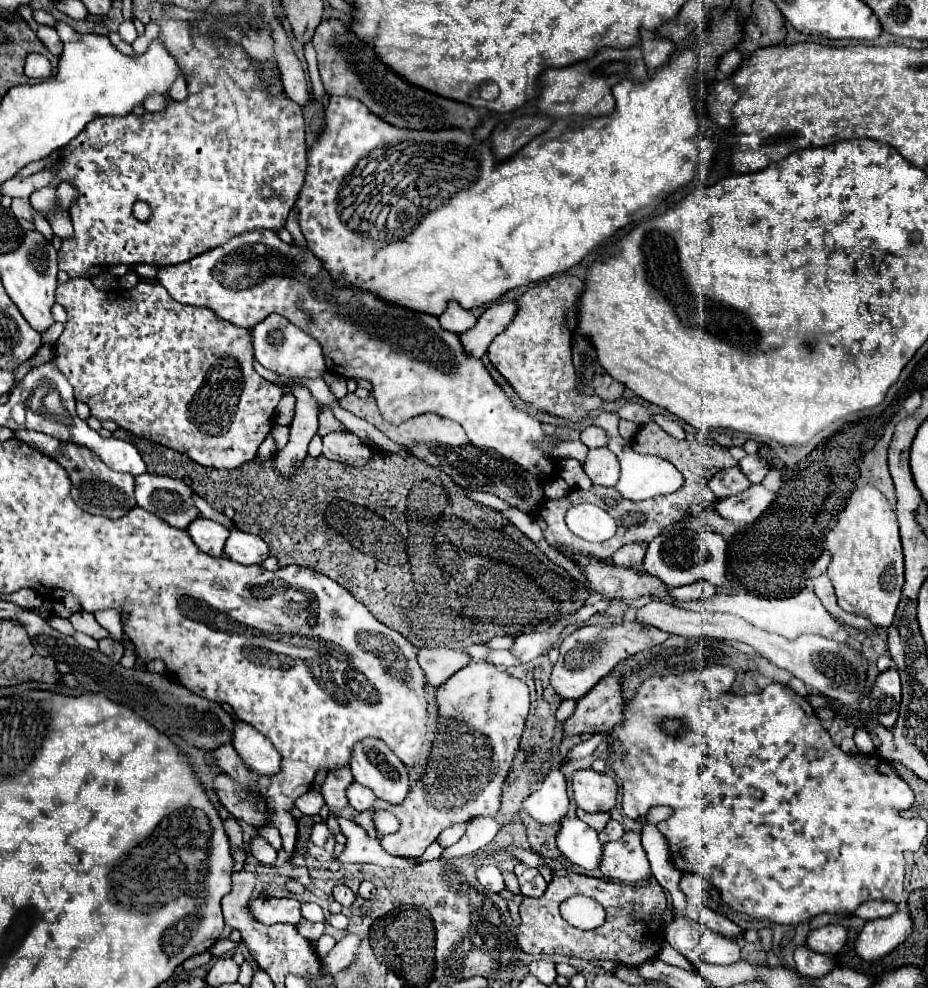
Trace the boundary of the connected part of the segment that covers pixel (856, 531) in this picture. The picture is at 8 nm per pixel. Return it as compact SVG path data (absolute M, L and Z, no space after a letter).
M874 487L856 489L824 541L832 557L828 577L836 589L838 605L848 613L864 615L876 627L890 627L904 583L904 559L898 521L888 499Z

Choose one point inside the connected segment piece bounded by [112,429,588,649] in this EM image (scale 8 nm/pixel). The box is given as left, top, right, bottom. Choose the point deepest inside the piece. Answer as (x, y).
(441, 569)

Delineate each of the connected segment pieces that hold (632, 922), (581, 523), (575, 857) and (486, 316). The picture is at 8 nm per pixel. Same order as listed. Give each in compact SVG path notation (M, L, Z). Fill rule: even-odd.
M554 871L548 891L542 897L524 897L520 905L522 923L518 927L518 945L526 953L558 953L574 955L582 959L614 959L618 963L638 967L644 961L656 957L664 943L664 927L656 915L666 909L666 897L654 877L644 885L624 885L602 881L594 877L574 875L568 871ZM572 895L586 895L606 907L606 921L602 927L592 931L580 931L568 925L560 915L559 906Z
M578 505L570 507L568 513L568 529L584 541L602 543L616 535L616 521L608 515L608 511L594 505Z
M562 819L560 825L556 841L562 855L584 869L598 869L604 851L598 833L580 819Z
M516 299L494 303L492 307L488 307L480 315L476 327L460 335L464 349L474 357L484 357L494 337L500 335L510 325L510 321L516 315L516 309L518 309Z

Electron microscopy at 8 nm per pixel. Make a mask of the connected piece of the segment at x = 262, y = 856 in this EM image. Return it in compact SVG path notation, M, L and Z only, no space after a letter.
M256 837L252 841L252 853L264 865L272 865L276 861L276 857L278 857L278 851L266 839L262 839L262 837Z

